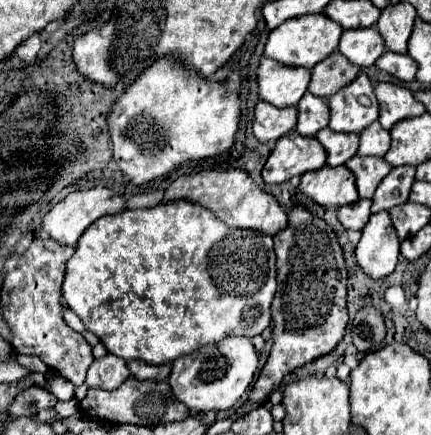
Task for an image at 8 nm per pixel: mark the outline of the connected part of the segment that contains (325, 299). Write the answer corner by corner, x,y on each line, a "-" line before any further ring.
295,205
287,227
273,239
277,253
277,293
271,305
273,347
245,403
249,407
261,407
287,373
329,353
341,341
347,325
347,269
333,229
305,205

